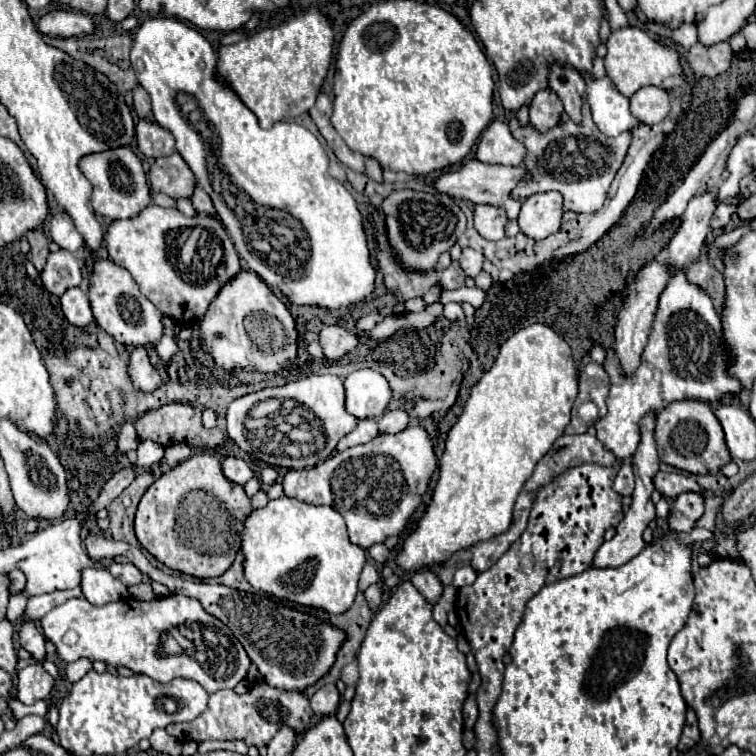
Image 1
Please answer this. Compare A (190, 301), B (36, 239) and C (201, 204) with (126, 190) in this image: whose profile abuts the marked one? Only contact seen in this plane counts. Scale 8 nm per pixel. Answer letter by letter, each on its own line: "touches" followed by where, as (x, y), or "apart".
A: touches (130, 218)
B: apart
C: apart

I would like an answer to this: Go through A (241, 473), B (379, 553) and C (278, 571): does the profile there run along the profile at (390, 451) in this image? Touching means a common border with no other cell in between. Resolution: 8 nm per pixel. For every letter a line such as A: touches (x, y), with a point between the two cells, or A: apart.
A: apart
B: touches (374, 544)
C: touches (334, 511)

